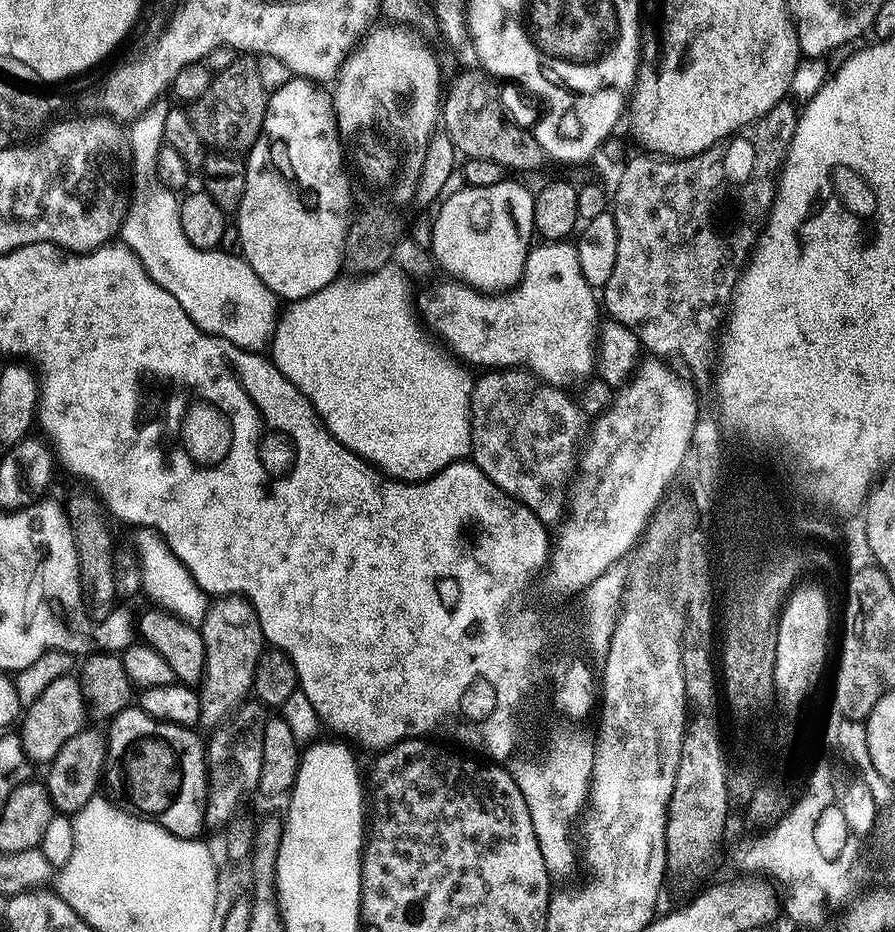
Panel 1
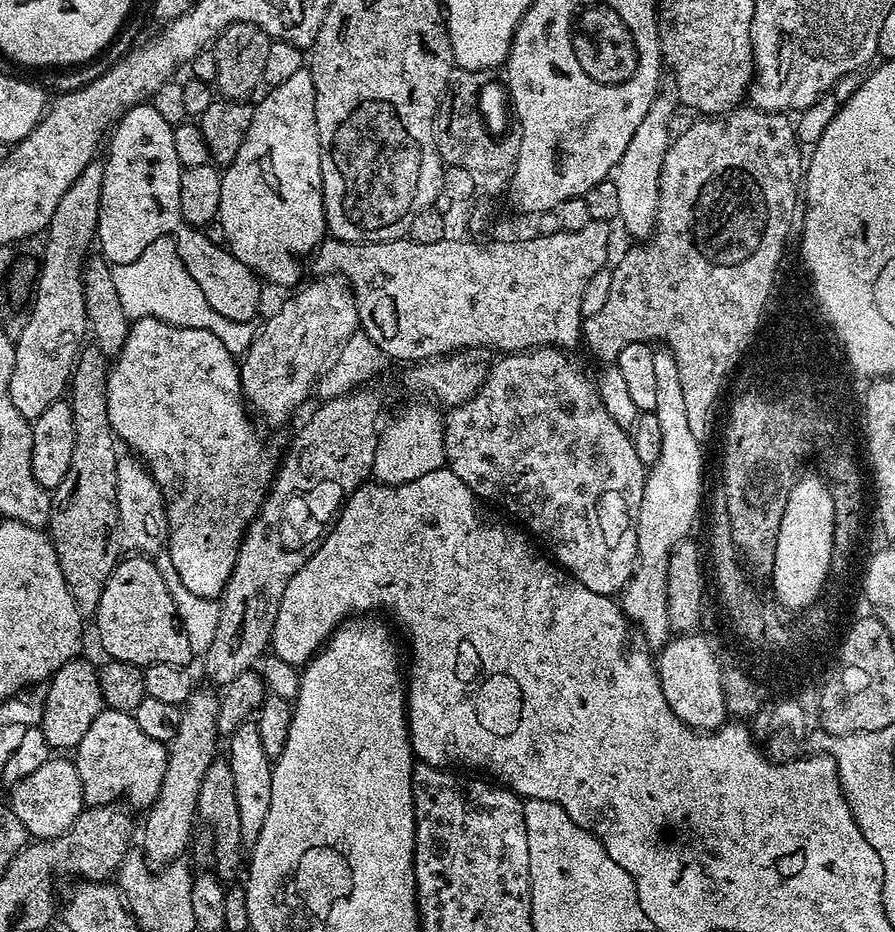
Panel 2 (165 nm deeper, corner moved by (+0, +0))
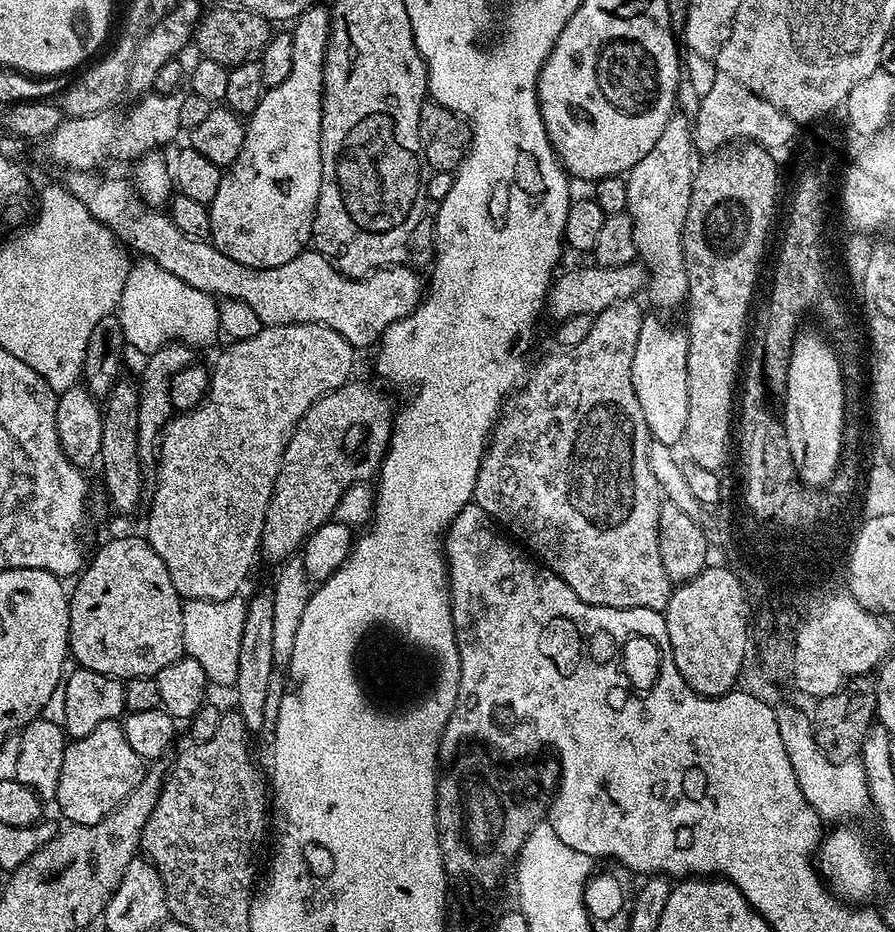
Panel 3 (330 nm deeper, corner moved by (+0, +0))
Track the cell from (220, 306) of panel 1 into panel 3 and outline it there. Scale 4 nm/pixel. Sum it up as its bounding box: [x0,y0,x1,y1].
[118,259,221,354]

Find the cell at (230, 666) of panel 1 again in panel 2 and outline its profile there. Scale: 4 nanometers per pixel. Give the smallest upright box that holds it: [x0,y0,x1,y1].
[144,687,220,866]

